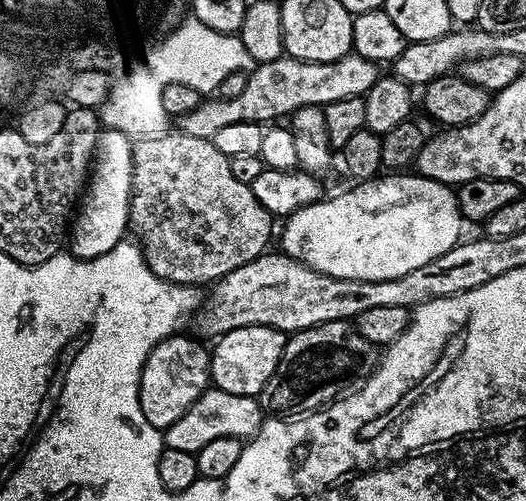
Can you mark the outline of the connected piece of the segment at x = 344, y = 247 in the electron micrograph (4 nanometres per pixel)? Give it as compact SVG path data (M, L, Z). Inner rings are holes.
M391 172L369 182L359 182L352 190L336 198L327 196L309 204L293 212L282 226L282 253L334 278L377 282L397 280L405 276L405 272L413 272L413 268L421 268L421 264L429 264L437 260L437 256L445 256L445 252L459 245L459 233L465 227L465 219L459 213L459 199L452 187L423 178L417 172Z

